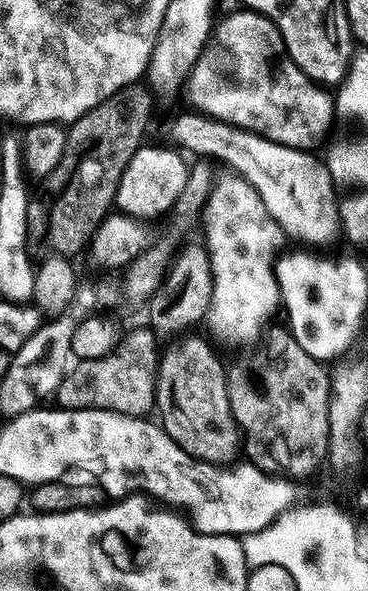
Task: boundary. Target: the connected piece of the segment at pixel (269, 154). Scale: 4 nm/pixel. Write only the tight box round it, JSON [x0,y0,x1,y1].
[168,114,339,243]

